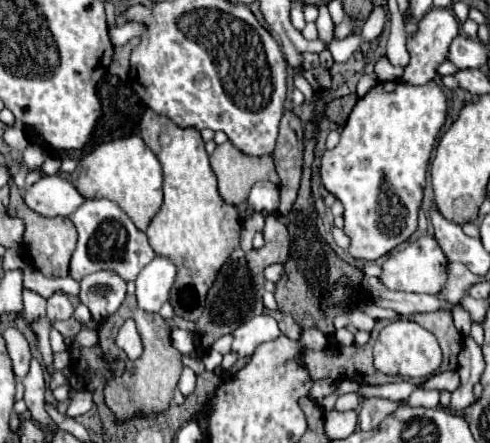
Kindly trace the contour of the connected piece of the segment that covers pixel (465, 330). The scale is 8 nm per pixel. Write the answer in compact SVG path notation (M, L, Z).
M456 307L452 315L454 315L454 325L456 325L458 333L462 337L468 337L470 335L470 319L468 319L468 313L462 307Z

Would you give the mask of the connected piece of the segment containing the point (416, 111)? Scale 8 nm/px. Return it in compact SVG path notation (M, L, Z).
M402 81L376 83L376 87L372 87L354 105L340 133L340 143L334 149L324 151L320 165L322 185L344 205L344 231L352 239L348 253L354 259L376 261L394 247L408 241L410 235L416 231L428 161L438 133L446 123L446 113L448 101L438 81L428 81L426 85L406 85Z

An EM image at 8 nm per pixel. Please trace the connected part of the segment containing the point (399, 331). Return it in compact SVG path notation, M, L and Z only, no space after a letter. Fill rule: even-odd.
M398 319L380 331L373 346L374 367L387 375L427 378L441 365L442 351L436 337L414 321Z

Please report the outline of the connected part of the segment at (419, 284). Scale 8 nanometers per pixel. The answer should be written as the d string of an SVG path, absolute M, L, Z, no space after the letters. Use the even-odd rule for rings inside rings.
M422 235L414 241L410 241L404 249L394 251L390 257L382 263L380 283L390 291L410 291L410 293L440 293L446 285L446 267L448 261L430 235Z

